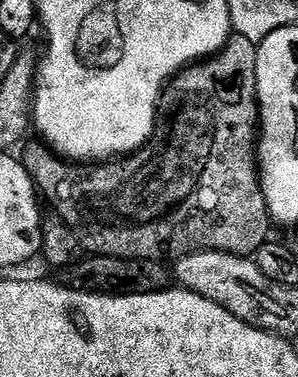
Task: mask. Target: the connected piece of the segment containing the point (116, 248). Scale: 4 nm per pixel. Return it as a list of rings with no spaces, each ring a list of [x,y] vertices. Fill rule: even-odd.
[[[236,34],[230,35],[229,41],[216,56],[202,60],[188,68],[184,68],[169,81],[163,93],[163,119],[155,129],[155,135],[144,148],[133,155],[118,159],[116,162],[102,162],[92,166],[74,164],[62,160],[52,148],[44,143],[36,142],[23,155],[23,163],[33,179],[36,191],[42,197],[53,200],[56,215],[81,240],[81,247],[86,253],[94,256],[114,256],[115,258],[131,258],[132,260],[172,261],[174,258],[190,256],[196,252],[226,252],[246,258],[252,257],[270,239],[269,224],[271,217],[265,205],[265,195],[261,192],[259,175],[259,105],[257,102],[257,45],[247,38]]]

